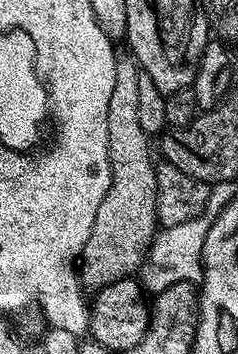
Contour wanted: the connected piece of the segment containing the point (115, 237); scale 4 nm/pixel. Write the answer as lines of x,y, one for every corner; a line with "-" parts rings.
118,57
115,64
115,84
111,87
111,101
107,103
107,144
111,160
111,188
107,188
107,196
103,196
103,204
99,204
99,212
95,212
95,224
91,228
91,236
82,248
79,259
81,285
86,291
90,290
89,292
102,290
103,287
121,278
136,275
144,263
145,255
149,252
149,245
159,233
157,166
149,155
150,135
145,134
138,121
141,73
132,57

